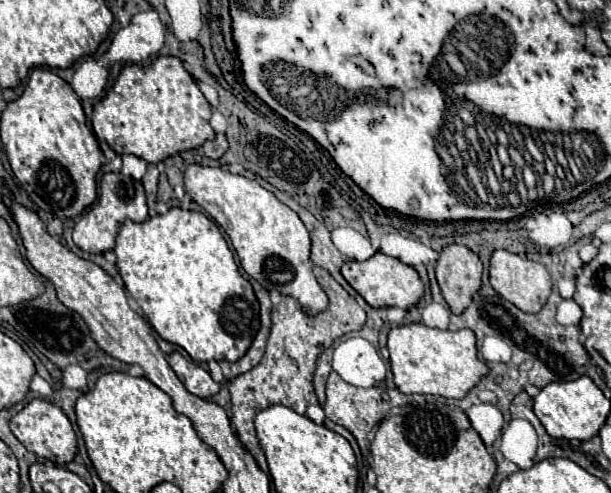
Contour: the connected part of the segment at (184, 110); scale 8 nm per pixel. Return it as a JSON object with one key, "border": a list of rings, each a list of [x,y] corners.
{"border":[[[157,56],[149,64],[125,64],[111,90],[93,106],[90,122],[96,137],[107,142],[117,154],[133,154],[157,164],[177,152],[201,146],[207,138],[215,138],[215,130],[209,126],[211,110],[211,104],[201,94],[193,76],[183,68],[183,62],[175,56]]]}

